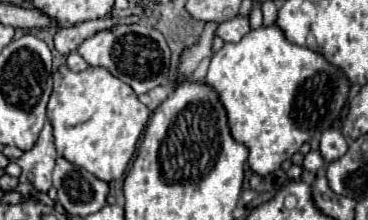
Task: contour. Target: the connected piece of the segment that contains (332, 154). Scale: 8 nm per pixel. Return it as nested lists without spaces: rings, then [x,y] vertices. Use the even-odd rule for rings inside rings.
[[[328,129],[320,137],[320,155],[326,163],[340,159],[348,151],[348,143],[338,129]]]

